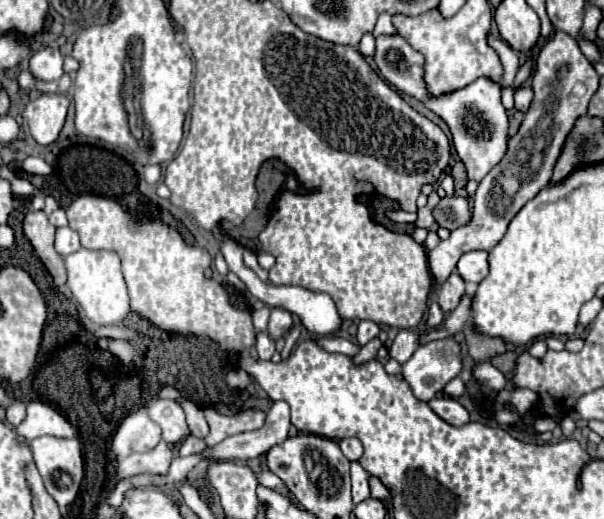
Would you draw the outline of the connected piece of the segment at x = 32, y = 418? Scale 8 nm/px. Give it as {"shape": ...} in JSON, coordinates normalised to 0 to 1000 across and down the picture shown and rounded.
{"shape":[[[73,773],[43,776],[43,807],[26,823],[26,830],[40,838],[46,850],[70,838],[129,842],[129,830],[123,827],[123,819],[103,796],[96,796],[83,776],[73,776]]]}

